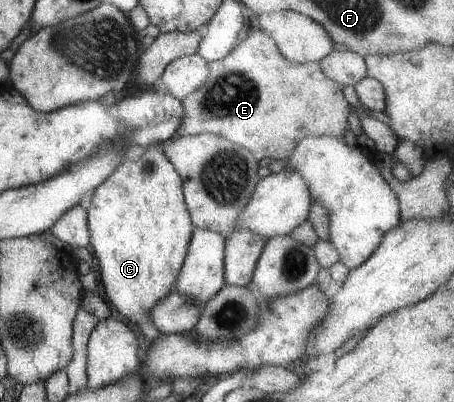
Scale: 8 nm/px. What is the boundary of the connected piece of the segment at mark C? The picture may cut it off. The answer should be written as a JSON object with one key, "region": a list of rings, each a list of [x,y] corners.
{"region":[[[153,145],[148,146],[137,160],[120,163],[114,172],[95,188],[86,211],[86,220],[89,243],[97,257],[101,284],[107,300],[113,304],[119,315],[136,324],[145,338],[155,341],[161,334],[149,322],[147,312],[173,290],[194,230],[177,170],[163,152],[158,152]]]}

